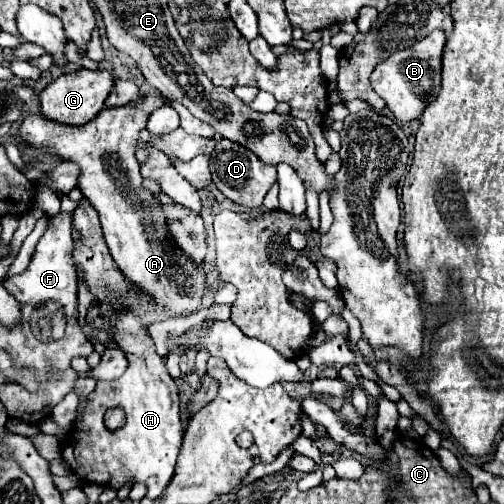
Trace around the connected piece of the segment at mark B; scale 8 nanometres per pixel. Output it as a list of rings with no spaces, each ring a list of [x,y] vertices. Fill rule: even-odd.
[[[436,29],[434,33],[430,33],[430,37],[420,39],[410,49],[392,53],[386,61],[378,63],[376,69],[372,71],[370,81],[372,81],[374,91],[386,101],[388,109],[394,113],[394,117],[400,123],[418,119],[422,115],[424,107],[438,95],[444,45],[446,45],[446,35],[440,29]]]

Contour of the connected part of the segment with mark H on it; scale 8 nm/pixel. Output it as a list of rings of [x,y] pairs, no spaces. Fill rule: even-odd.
[[[132,313],[122,315],[108,335],[122,347],[128,357],[128,369],[118,381],[98,383],[94,393],[88,395],[84,415],[76,419],[70,435],[64,437],[62,457],[70,469],[88,483],[120,489],[126,483],[144,483],[146,497],[156,499],[170,483],[174,475],[174,463],[182,447],[182,423],[180,423],[180,399],[174,379],[164,367],[164,359],[156,355],[154,343],[146,337],[146,329]],[[110,407],[122,407],[126,411],[126,425],[120,431],[108,431],[104,427],[104,413]]]

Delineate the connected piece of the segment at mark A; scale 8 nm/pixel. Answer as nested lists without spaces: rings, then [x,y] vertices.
[[[146,95],[138,107],[132,101],[124,107],[102,109],[86,125],[66,125],[50,121],[42,113],[24,113],[18,135],[30,147],[80,167],[78,187],[100,215],[104,239],[118,269],[126,279],[144,289],[150,301],[168,309],[172,315],[186,315],[200,311],[204,273],[174,243],[168,243],[166,215],[162,215],[150,191],[142,187],[140,165],[134,155],[138,133],[146,127],[146,117],[158,107],[162,107],[162,97]]]

